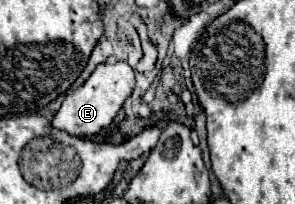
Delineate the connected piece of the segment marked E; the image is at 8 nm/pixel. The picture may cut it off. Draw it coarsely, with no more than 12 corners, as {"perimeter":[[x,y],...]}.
{"perimeter":[[127,62],[99,64],[51,124],[99,134],[135,88]]}

